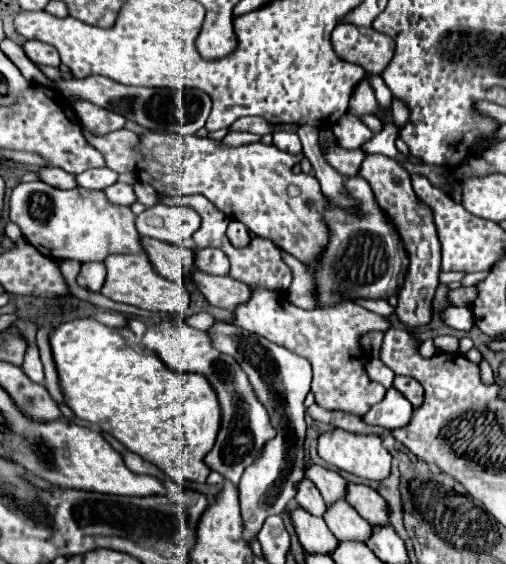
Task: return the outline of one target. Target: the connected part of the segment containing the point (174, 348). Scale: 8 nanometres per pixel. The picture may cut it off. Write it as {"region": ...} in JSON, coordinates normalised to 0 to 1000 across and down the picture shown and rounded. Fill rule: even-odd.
{"region":[[[334,567],[294,578],[294,585],[283,596],[283,610],[298,624],[306,624],[342,660],[401,663],[413,674],[417,688],[429,695],[437,723],[437,759],[425,791],[405,809],[405,819],[417,833],[433,837],[445,851],[468,862],[480,833],[508,816],[520,791],[547,770],[532,748],[524,720],[508,709],[488,663],[476,656],[468,638],[460,638],[460,631],[449,631],[421,613],[409,589],[377,582],[366,567]]]}

